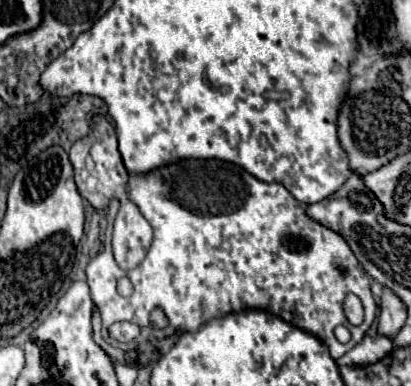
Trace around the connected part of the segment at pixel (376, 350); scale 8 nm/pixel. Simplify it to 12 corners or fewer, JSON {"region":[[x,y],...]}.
{"region":[[363,337],[337,365],[367,367],[393,351],[389,339]]}

